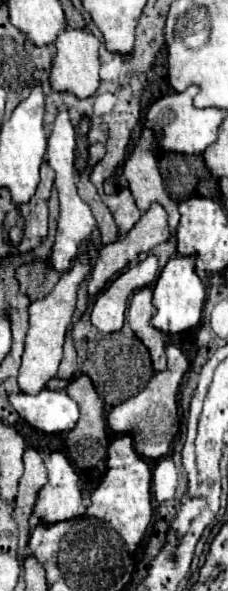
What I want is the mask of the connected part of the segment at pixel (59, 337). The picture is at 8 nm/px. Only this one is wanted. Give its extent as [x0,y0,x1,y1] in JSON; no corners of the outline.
[18,254,92,394]

